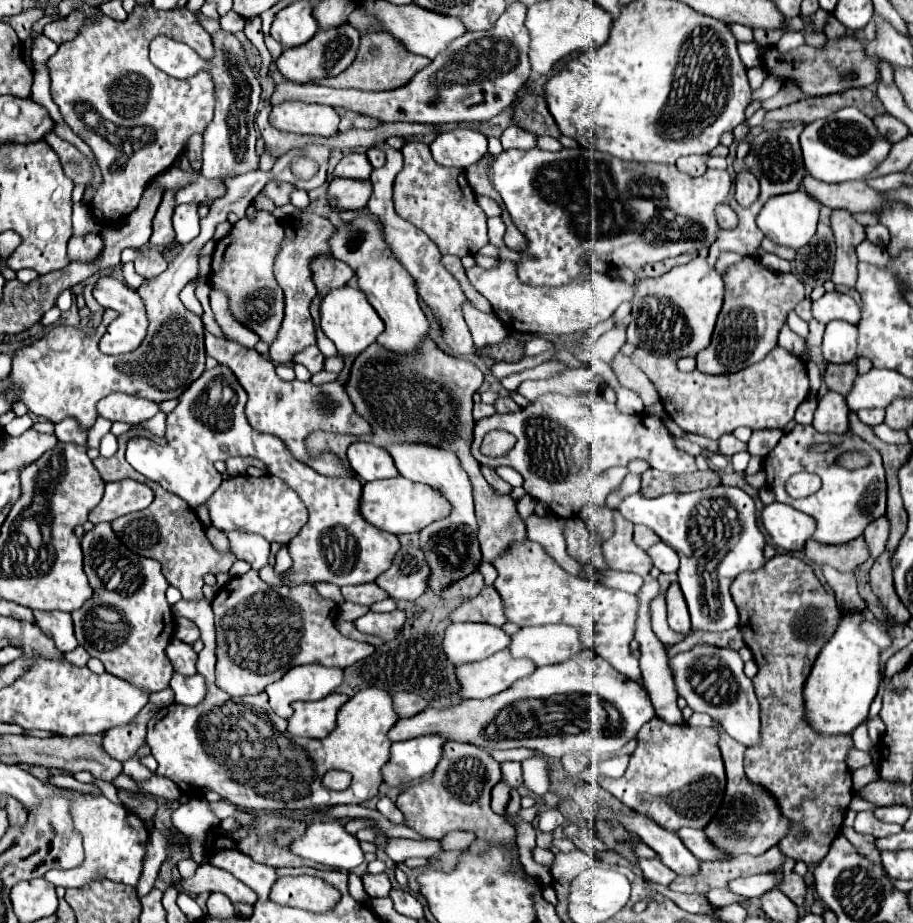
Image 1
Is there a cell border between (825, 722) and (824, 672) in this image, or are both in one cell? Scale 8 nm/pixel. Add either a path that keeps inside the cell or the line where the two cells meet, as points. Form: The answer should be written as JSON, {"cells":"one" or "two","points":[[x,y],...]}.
{"cells":"one","points":[[817,717],[829,697]]}

